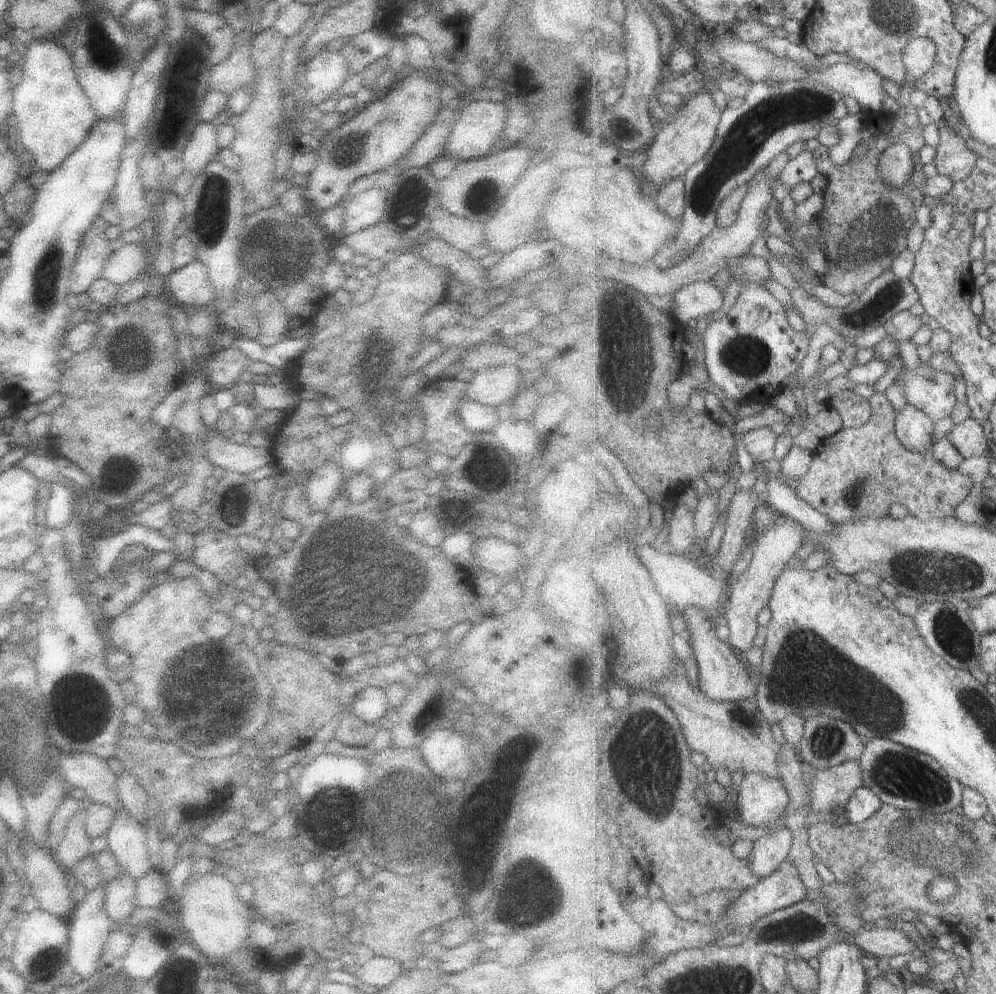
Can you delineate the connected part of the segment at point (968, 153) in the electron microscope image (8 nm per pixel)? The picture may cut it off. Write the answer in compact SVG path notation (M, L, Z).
M939 128L941 143L934 158L938 172L955 183L966 180L974 172L980 157L966 146L966 140L954 128Z

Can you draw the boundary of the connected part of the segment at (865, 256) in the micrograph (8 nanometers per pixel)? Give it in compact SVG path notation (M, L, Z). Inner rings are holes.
M916 38L914 42L904 49L904 64L906 64L906 70L908 78L906 82L901 85L900 110L895 118L894 126L887 130L864 130L862 132L863 141L862 146L868 148L868 152L864 158L851 158L846 164L838 166L832 162L830 158L831 148L821 145L820 148L815 150L815 157L819 163L819 172L828 178L829 185L825 192L826 206L824 206L822 219L824 224L828 228L822 234L822 237L826 237L828 244L830 244L830 254L828 252L828 262L830 262L830 272L825 275L824 285L832 288L841 294L864 294L865 290L870 288L872 282L878 277L882 277L884 273L890 271L895 265L896 259L906 249L909 248L909 234L912 228L914 228L916 222L916 211L924 206L924 200L926 200L926 194L924 194L924 186L929 179L929 176L924 172L925 164L920 161L920 150L926 146L926 138L922 133L922 129L925 127L920 122L918 115L919 108L916 108L911 101L908 100L912 96L912 93L920 88L919 83L926 78L928 72L938 64L938 44L931 38ZM901 140L903 143L908 144L914 149L914 158L916 158L916 172L914 176L910 178L910 182L902 188L892 188L884 182L878 166L880 166L880 158L882 154L886 152L886 149L890 141Z

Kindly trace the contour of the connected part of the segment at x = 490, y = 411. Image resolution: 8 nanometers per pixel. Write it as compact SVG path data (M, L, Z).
M462 398L458 402L458 412L464 422L464 426L474 432L474 434L480 434L480 432L488 432L490 428L494 428L498 424L498 414L496 414L496 408L492 406L484 406L484 404L478 404L470 398Z

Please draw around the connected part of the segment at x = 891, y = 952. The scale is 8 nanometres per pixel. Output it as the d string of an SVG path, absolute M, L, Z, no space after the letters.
M873 927L871 930L862 928L860 934L850 936L848 940L858 944L871 961L884 958L884 956L892 957L897 954L913 954L914 948L917 948L916 942L911 942L910 936L899 927Z

